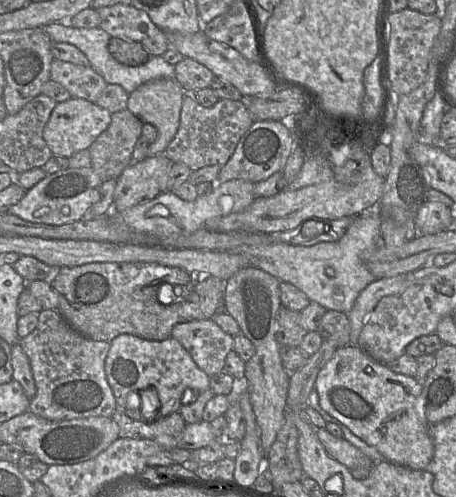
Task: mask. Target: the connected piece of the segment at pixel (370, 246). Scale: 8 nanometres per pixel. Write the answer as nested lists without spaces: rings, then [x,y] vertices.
[[[380,201],[379,204],[375,204],[364,211],[360,213],[357,216],[345,216],[352,218],[352,223],[350,224],[349,228],[345,232],[345,234],[338,240],[334,242],[320,242],[312,246],[303,246],[303,245],[292,245],[287,243],[271,243],[271,244],[252,244],[252,245],[241,245],[233,250],[229,250],[228,252],[232,253],[239,253],[242,256],[246,256],[253,265],[253,267],[258,267],[262,269],[263,271],[266,271],[267,273],[270,273],[271,275],[278,278],[281,282],[289,282],[298,287],[300,290],[302,290],[310,299],[310,301],[315,301],[325,307],[327,310],[335,310],[340,311],[344,313],[349,313],[349,311],[352,309],[359,293],[370,283],[376,280],[376,278],[371,274],[371,272],[367,269],[365,262],[366,260],[374,253],[374,251],[379,247],[379,241],[381,237],[381,224],[382,224],[382,216],[381,216],[381,207],[380,207]]]

